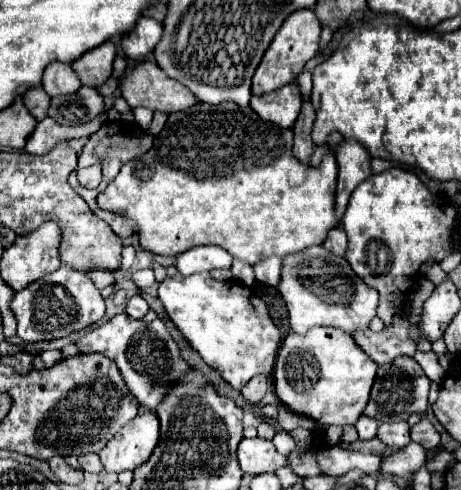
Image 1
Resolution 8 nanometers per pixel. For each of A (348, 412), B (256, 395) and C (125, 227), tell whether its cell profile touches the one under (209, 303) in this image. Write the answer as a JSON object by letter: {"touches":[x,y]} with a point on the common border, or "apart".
{"A":{"touches":[276,354]},"B":{"touches":[253,376]},"C":"apart"}

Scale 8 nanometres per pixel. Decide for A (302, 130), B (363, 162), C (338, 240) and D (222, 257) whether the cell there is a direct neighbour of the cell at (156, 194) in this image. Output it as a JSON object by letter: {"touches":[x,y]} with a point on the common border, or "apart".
{"A":{"touches":[292,150]},"B":{"touches":[335,188]},"C":{"touches":[327,233]},"D":{"touches":[206,245]}}

